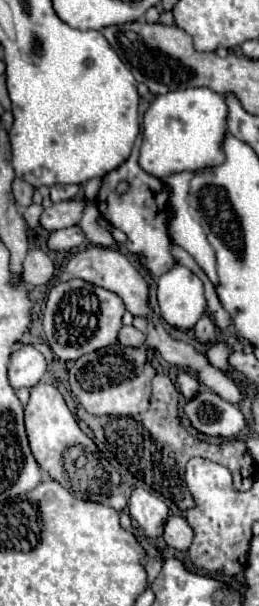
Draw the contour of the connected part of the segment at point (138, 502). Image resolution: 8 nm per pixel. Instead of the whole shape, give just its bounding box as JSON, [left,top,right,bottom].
[129,485,169,540]

